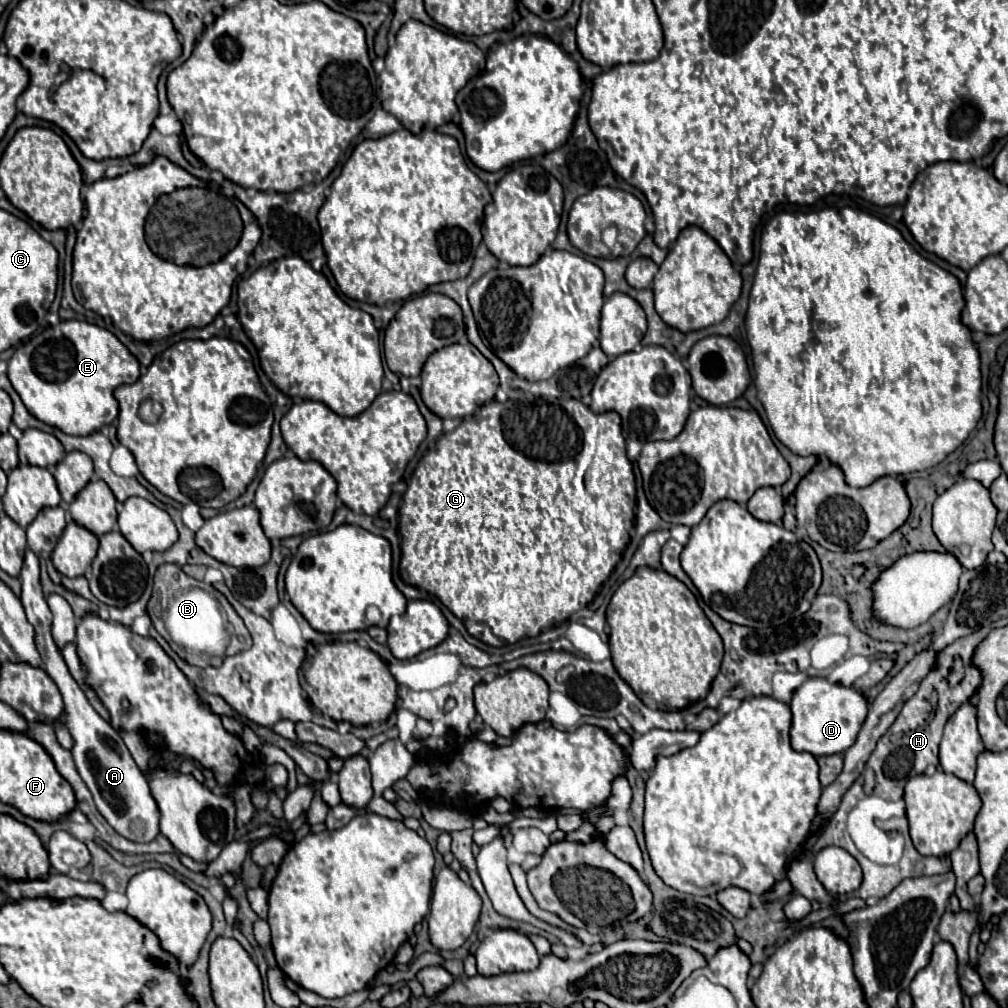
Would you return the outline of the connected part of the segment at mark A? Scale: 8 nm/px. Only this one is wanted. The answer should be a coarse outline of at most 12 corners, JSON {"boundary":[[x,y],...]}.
{"boundary":[[39,559],[21,603],[43,669],[63,695],[71,753],[99,813],[135,843],[159,831],[157,801],[121,735],[91,707],[51,637]]}

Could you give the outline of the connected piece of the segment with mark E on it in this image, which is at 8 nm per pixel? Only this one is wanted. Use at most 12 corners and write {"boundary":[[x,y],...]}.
{"boundary":[[61,321],[21,343],[9,381],[67,435],[117,419],[139,361],[107,329]]}

